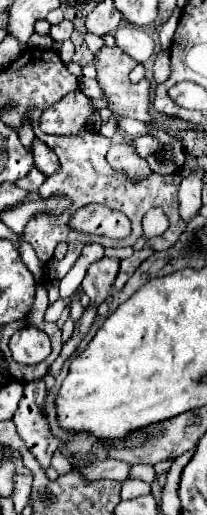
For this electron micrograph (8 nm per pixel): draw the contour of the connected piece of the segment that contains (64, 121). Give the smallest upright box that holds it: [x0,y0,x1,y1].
[40,91,92,135]

